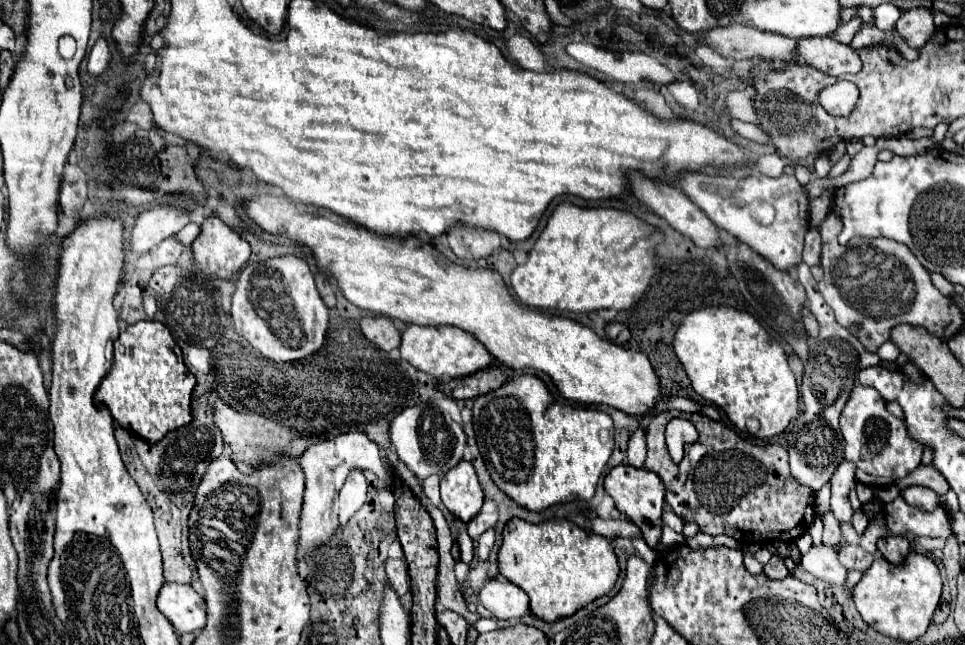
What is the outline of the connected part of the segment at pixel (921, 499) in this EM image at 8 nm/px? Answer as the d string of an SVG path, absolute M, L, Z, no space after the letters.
M909 486L901 492L901 496L907 504L927 510L927 512L935 508L935 504L939 504L939 496L931 488L925 488L925 486Z

